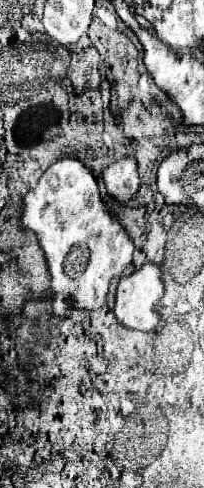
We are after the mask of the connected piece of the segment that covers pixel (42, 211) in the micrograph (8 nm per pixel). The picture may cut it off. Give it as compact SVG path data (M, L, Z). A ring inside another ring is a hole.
M58 159L46 169L38 185L24 195L22 225L38 235L40 247L48 259L50 283L54 283L52 299L28 301L24 305L24 315L28 317L36 317L40 313L66 315L70 299L72 305L80 309L102 307L110 281L120 277L132 261L134 243L128 231L102 201L92 171L78 159Z

